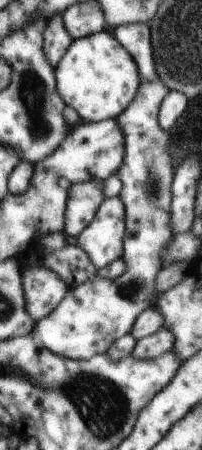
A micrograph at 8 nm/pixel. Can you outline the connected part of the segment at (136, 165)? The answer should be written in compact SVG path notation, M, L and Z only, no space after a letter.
M161 78L143 81L129 106L115 118L125 147L124 161L117 172L122 182L118 195L126 210L122 254L126 262L125 272L114 279L95 274L84 284L69 289L57 308L35 323L31 336L37 347L76 361L107 354L118 338L132 331L137 317L154 305L157 296L155 277L165 264L162 250L175 235L168 225L174 166L168 151L168 132L158 121L161 103L169 91Z

